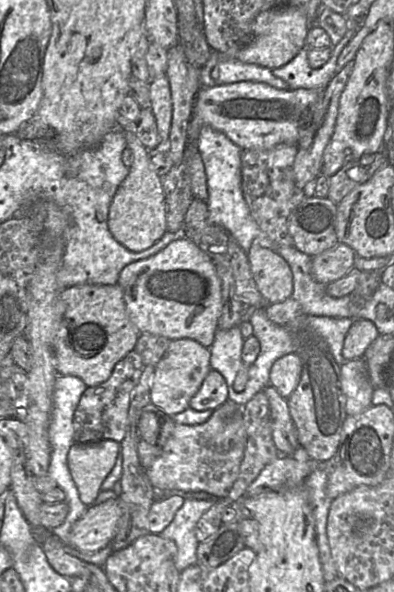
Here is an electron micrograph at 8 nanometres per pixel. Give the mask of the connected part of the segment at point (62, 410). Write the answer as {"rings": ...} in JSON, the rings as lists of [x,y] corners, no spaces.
{"rings":[[[58,375],[55,380],[53,390],[53,406],[51,410],[50,422],[48,427],[48,437],[51,446],[50,463],[48,467],[48,475],[53,478],[58,487],[65,493],[65,503],[69,507],[68,514],[64,522],[52,529],[52,532],[61,540],[66,546],[70,546],[70,531],[73,524],[86,512],[89,506],[86,506],[79,497],[77,487],[72,479],[69,471],[67,456],[70,447],[75,443],[73,418],[75,410],[78,406],[83,392],[87,389],[87,385],[82,379],[73,375]]]}

